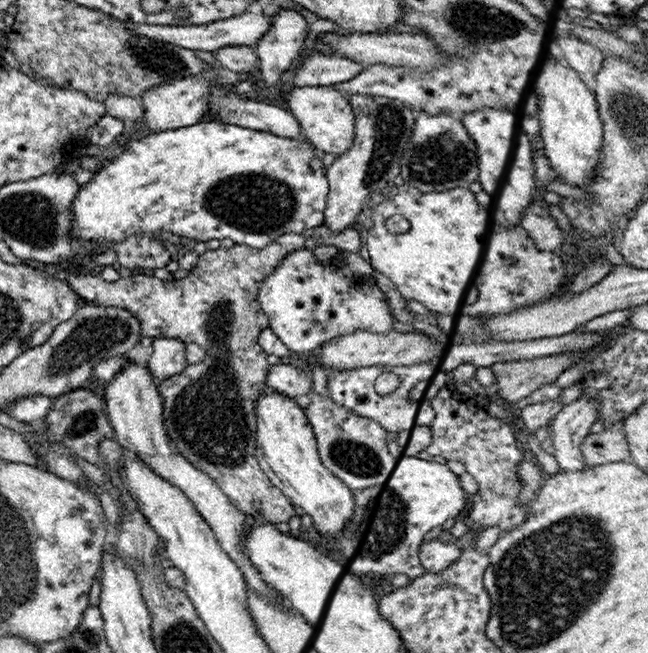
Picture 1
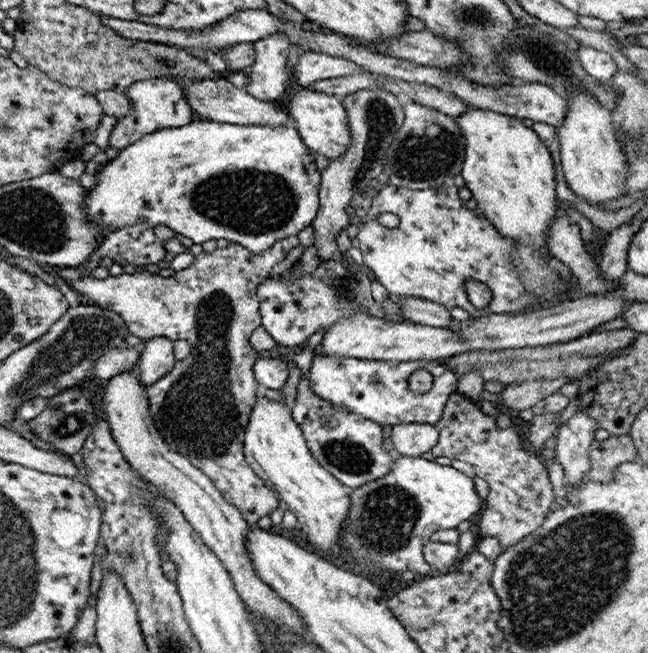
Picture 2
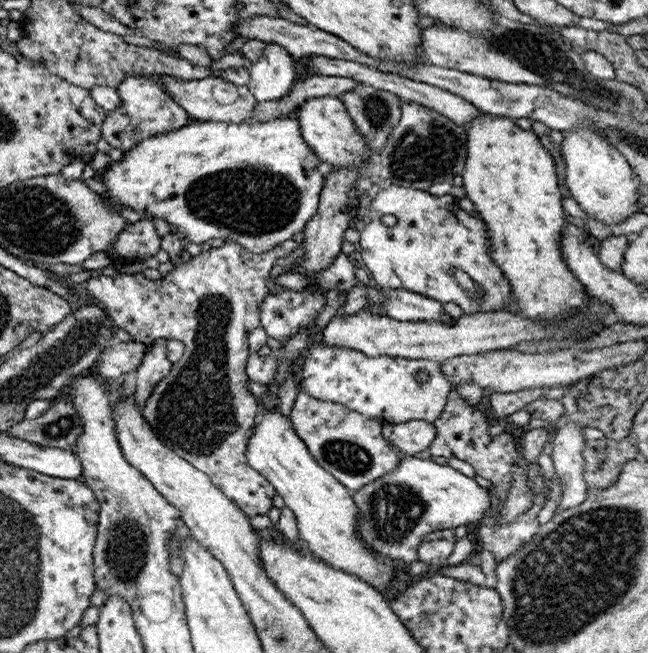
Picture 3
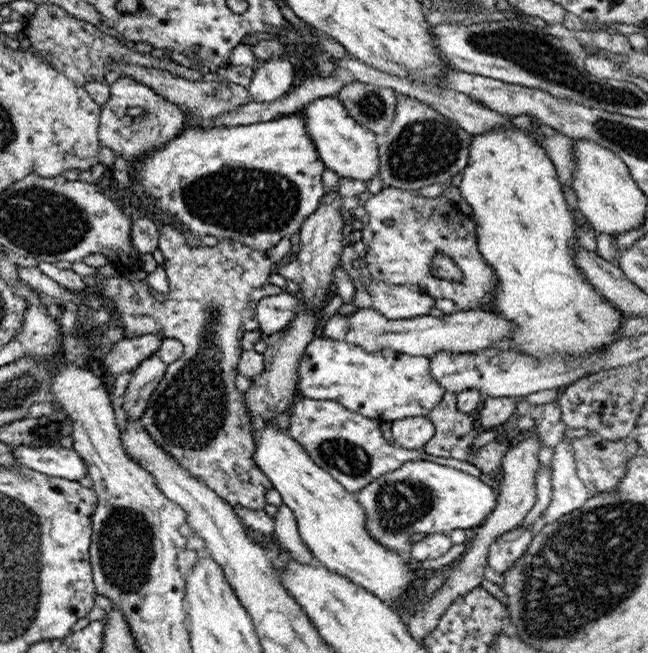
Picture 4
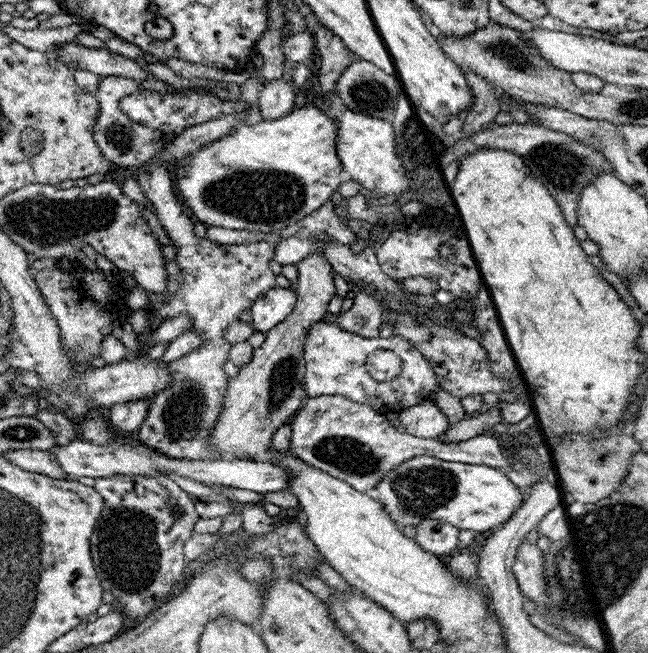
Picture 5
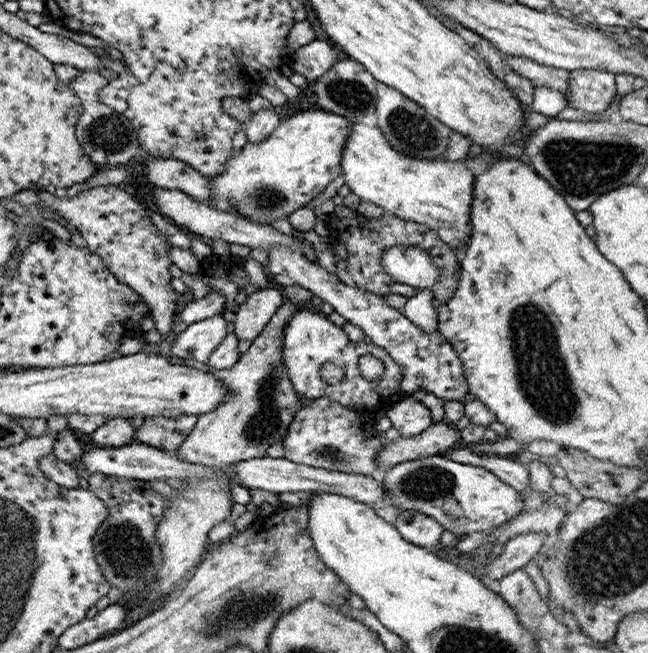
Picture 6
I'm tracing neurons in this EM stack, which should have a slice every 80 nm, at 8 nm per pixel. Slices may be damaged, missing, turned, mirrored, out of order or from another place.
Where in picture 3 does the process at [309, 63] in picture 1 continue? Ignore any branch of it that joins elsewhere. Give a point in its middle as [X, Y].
[449, 105]

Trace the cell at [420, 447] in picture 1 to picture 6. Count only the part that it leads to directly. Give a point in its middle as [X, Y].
[409, 418]

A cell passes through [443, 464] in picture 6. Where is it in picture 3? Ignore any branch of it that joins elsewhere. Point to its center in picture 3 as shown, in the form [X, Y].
[420, 497]

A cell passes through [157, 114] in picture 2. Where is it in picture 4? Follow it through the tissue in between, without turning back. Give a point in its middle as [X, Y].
[133, 138]

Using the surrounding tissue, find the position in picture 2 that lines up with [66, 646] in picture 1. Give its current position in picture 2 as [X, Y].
[59, 643]

